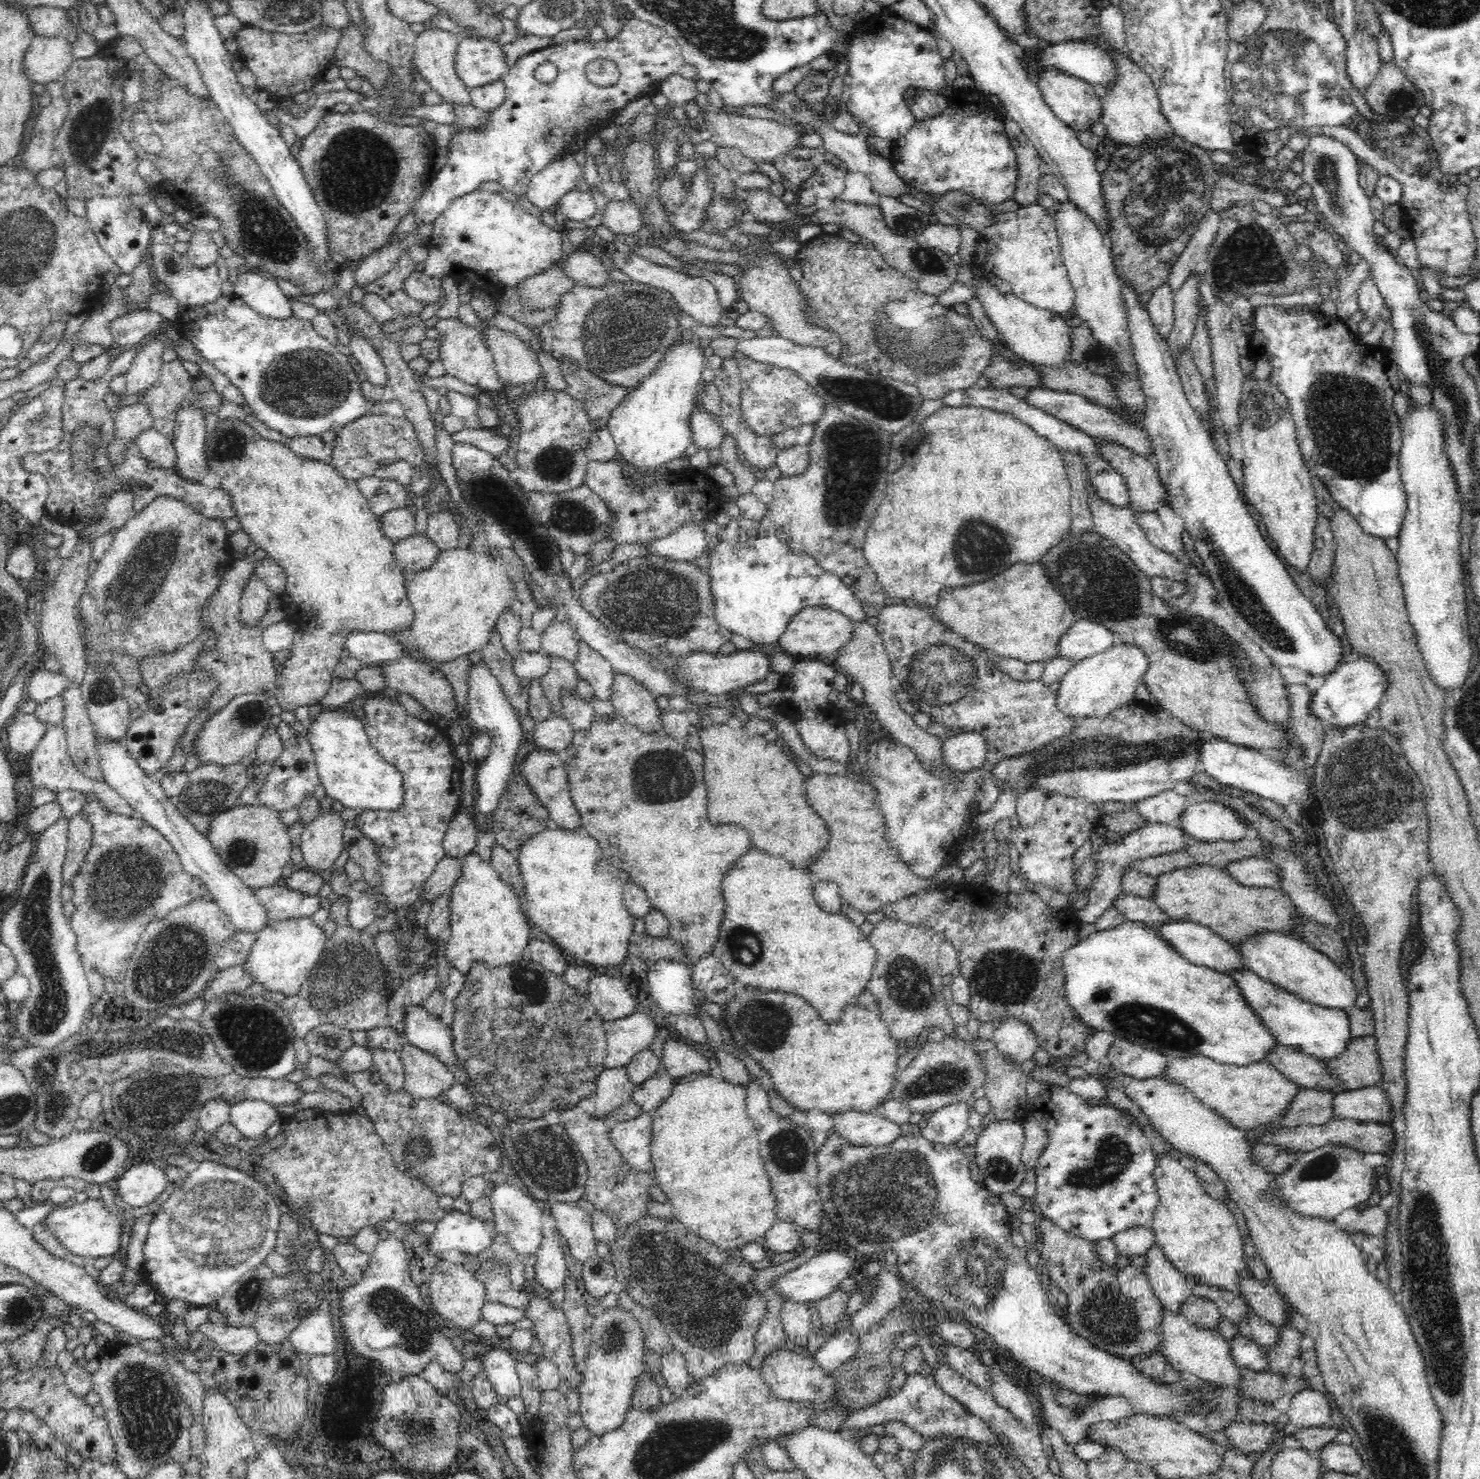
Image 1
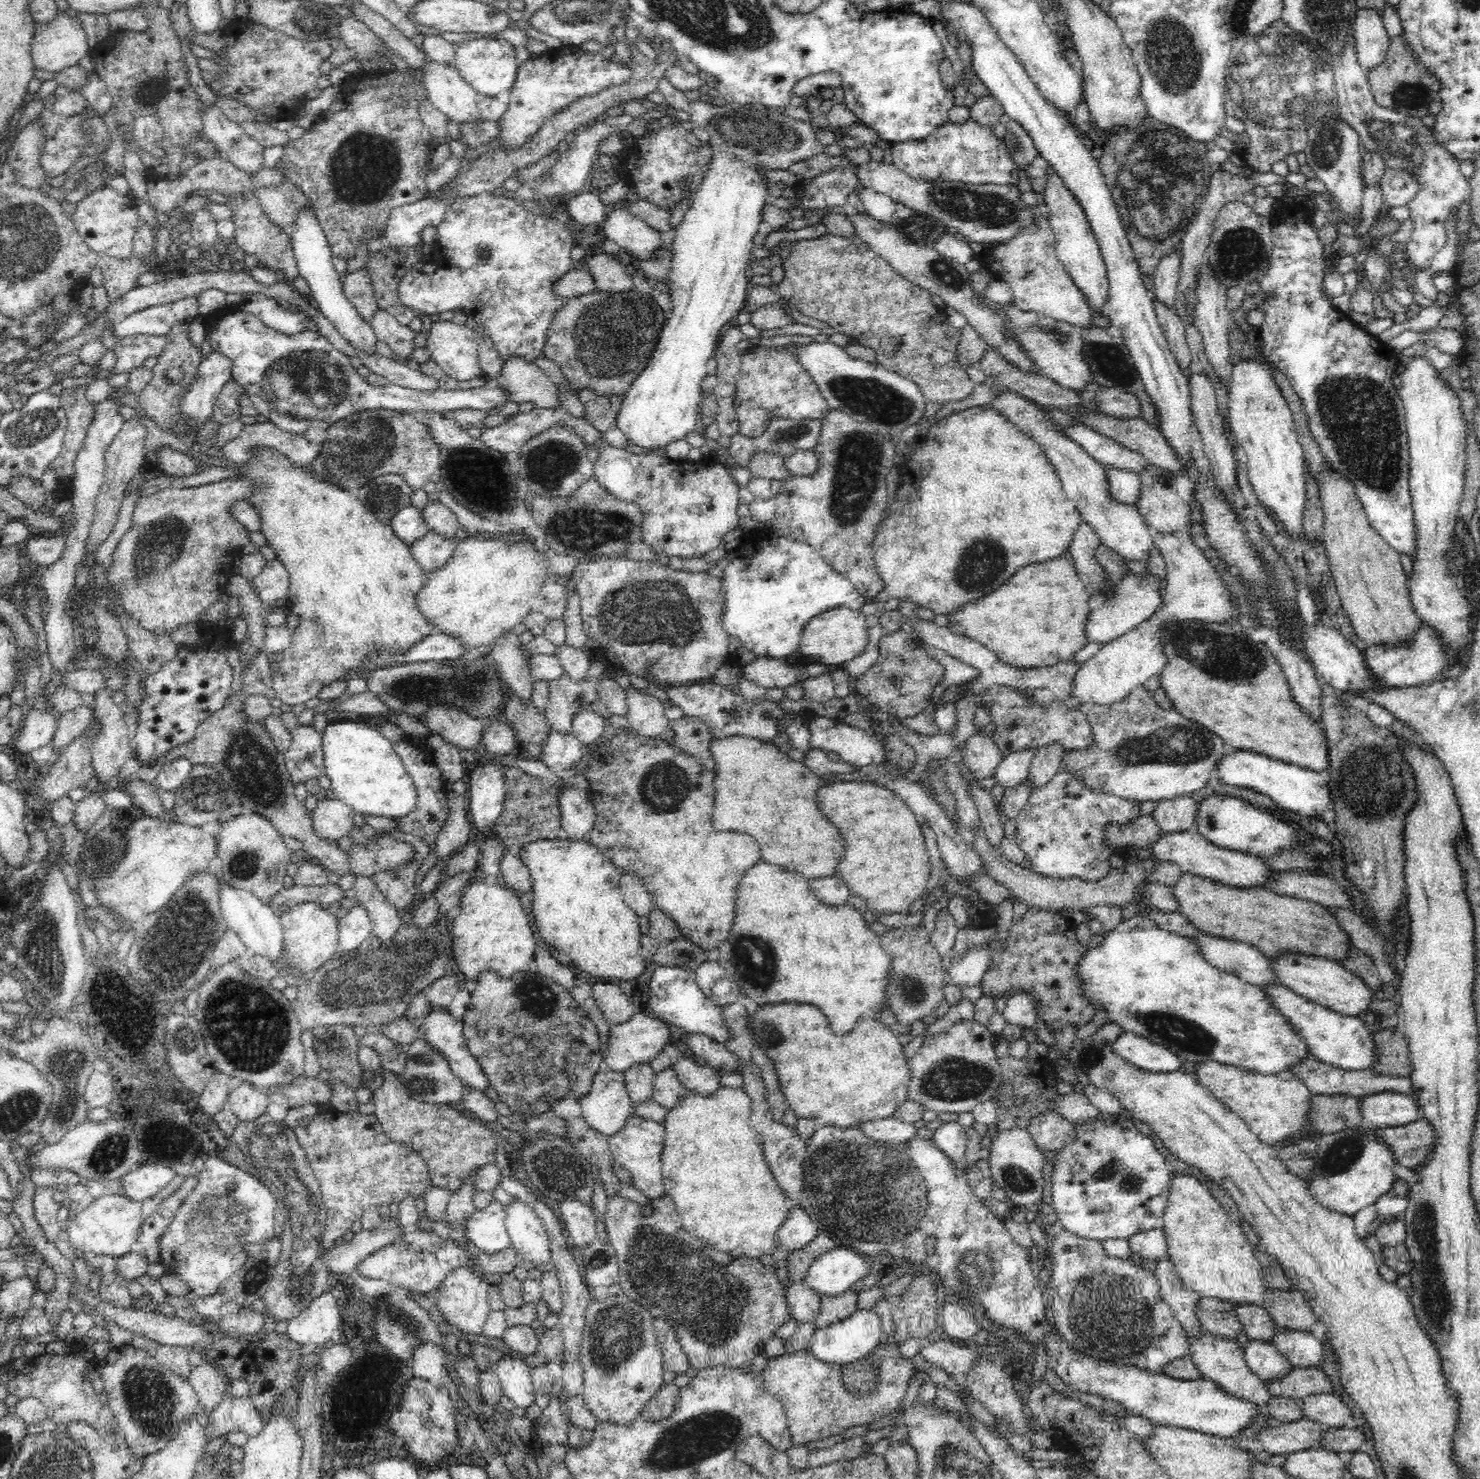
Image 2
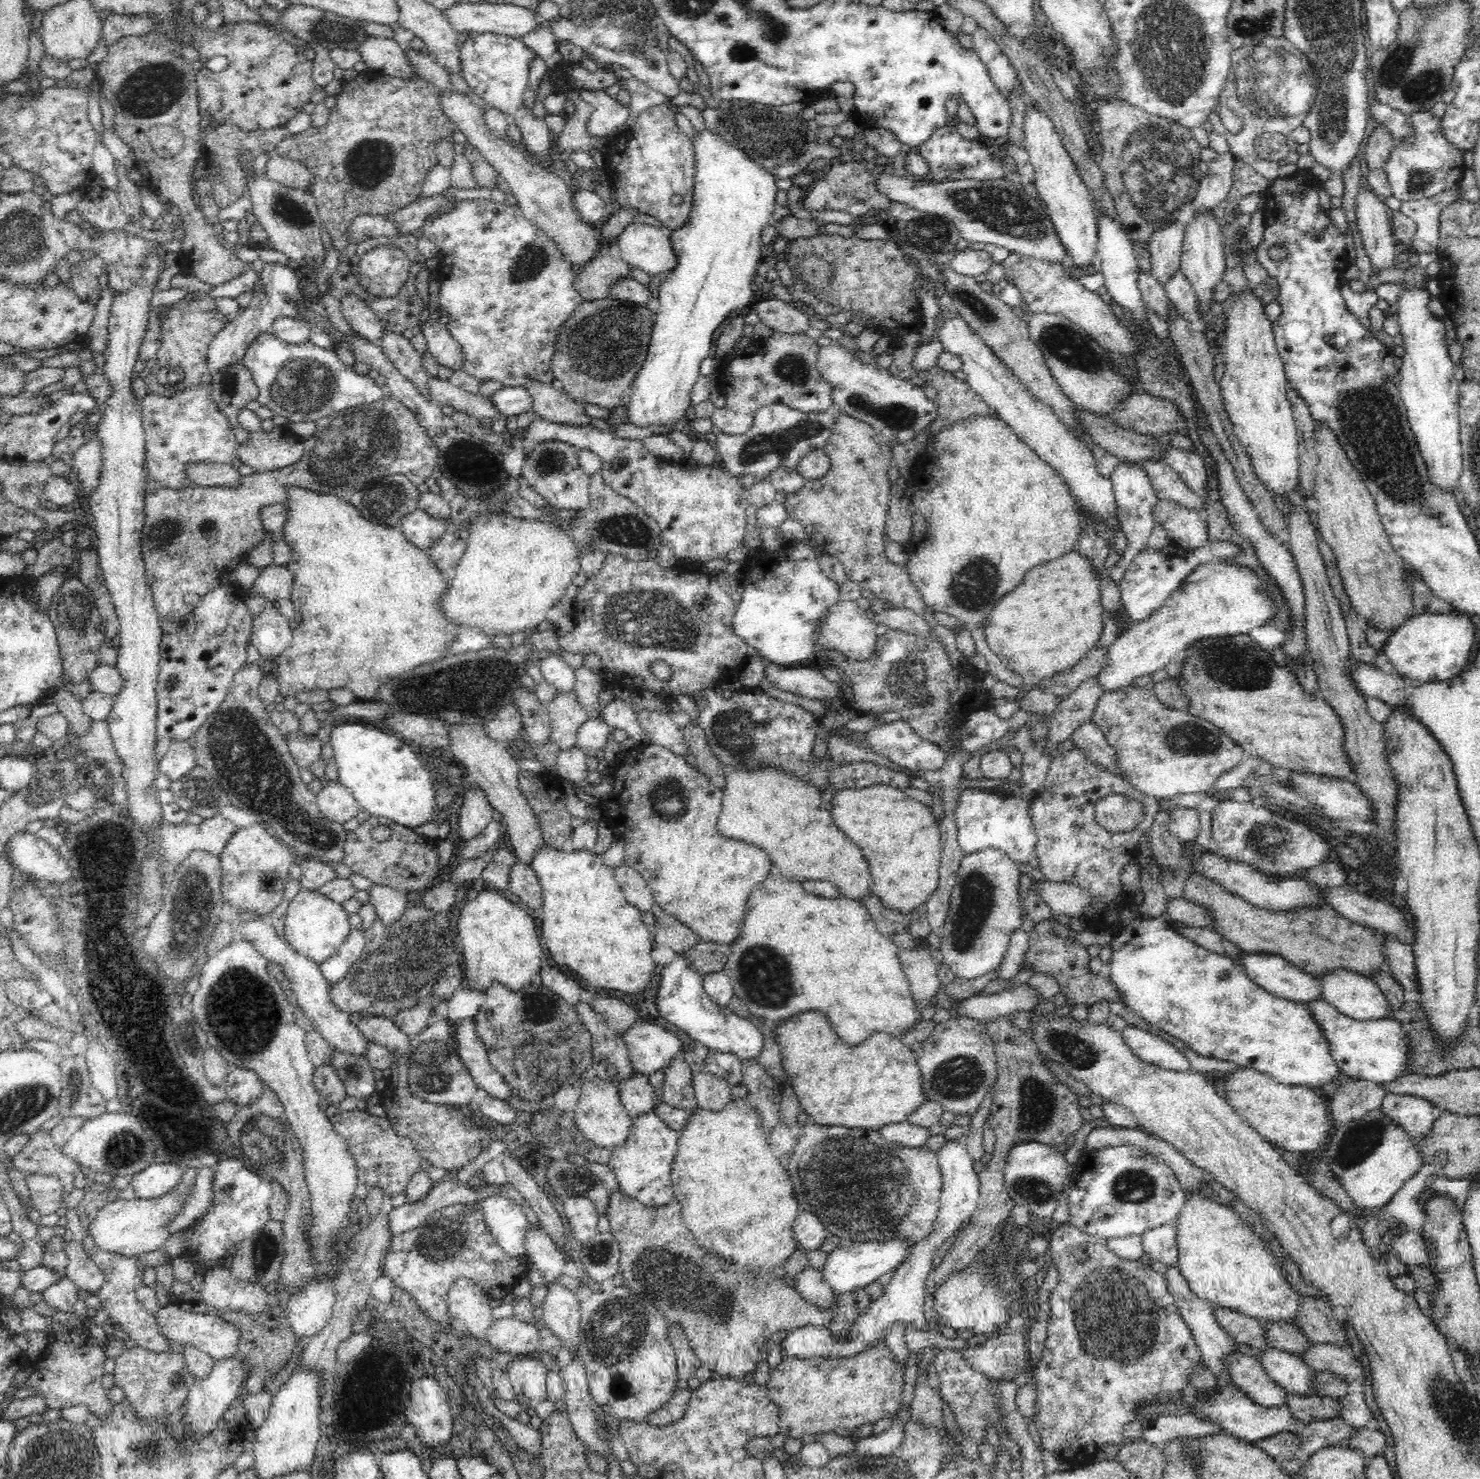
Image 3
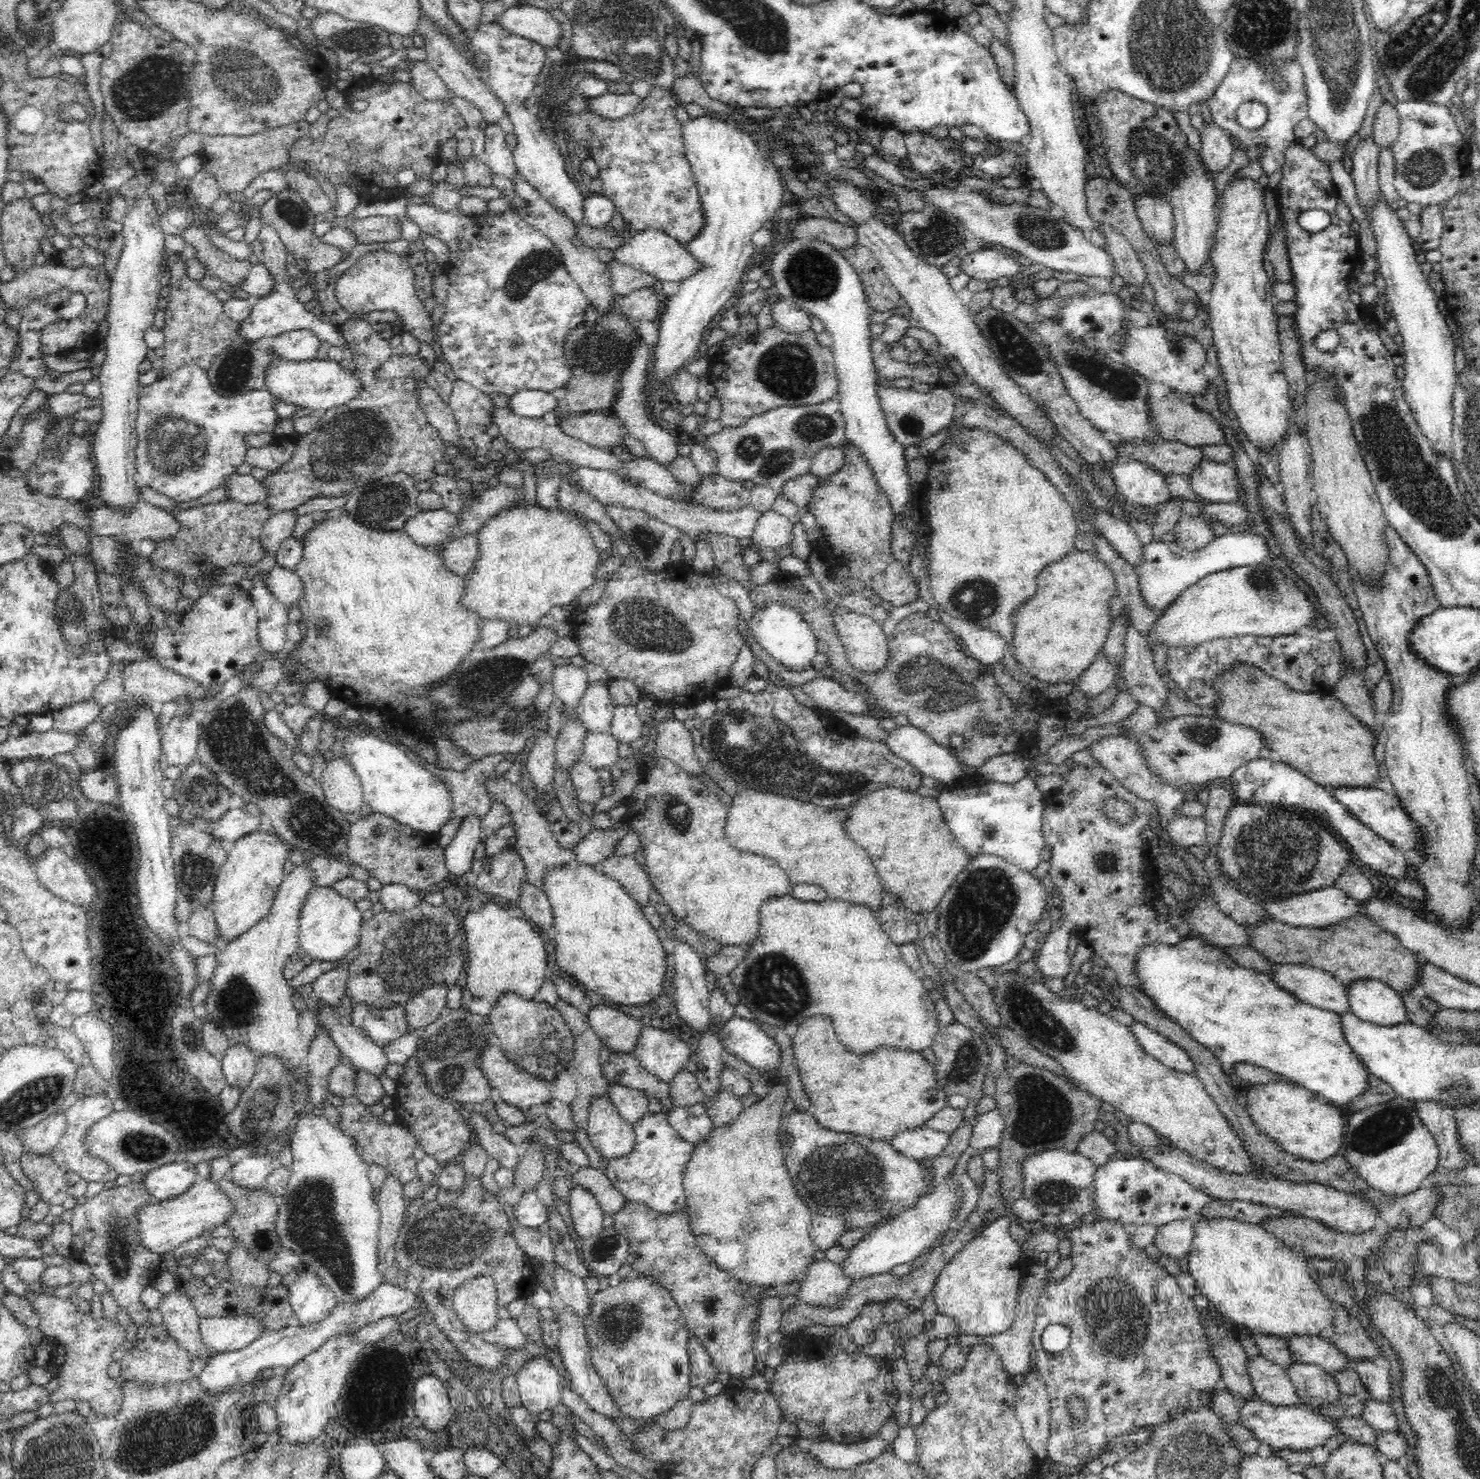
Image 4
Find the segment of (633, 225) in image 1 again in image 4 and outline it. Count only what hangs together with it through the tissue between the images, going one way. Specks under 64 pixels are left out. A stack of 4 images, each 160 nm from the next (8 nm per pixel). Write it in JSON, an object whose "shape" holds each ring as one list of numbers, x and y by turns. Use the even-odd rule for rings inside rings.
{"shape":[[646,229,630,236,628,242,615,250,614,258,621,263,654,276,661,282,682,282,700,272,700,263,688,252,686,245,656,229]]}

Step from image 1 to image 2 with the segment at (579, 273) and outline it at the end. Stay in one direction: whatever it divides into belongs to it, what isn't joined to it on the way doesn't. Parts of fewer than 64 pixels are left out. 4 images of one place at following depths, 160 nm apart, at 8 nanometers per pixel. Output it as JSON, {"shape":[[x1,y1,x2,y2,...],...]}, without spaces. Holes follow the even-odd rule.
{"shape":[[601,252,584,259,579,265,594,277,598,291,616,294,636,290,633,277,625,272,623,260]]}

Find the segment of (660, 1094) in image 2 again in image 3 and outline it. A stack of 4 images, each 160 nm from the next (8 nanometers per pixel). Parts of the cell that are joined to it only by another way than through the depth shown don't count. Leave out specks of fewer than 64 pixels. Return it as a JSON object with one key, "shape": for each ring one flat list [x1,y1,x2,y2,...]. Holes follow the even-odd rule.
{"shape":[[682,1055,676,1056,664,1071,662,1102,670,1106,693,1110,697,1107,695,1076]]}

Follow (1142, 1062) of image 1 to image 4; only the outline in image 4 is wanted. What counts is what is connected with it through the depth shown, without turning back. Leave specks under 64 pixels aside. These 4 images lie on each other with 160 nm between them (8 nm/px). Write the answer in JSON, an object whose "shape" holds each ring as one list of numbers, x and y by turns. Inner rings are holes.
{"shape":[[1134,1022,1131,1025,1140,1046,1143,1047,1152,1058,1164,1063,1164,1066,1174,1070,1195,1074,1195,1065,1192,1062,1191,1055,1174,1042,1170,1042,1159,1031,1143,1023]]}

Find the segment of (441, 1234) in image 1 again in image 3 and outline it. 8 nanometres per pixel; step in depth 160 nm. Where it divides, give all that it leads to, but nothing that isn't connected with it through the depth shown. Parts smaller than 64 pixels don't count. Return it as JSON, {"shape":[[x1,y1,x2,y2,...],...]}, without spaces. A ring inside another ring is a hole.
{"shape":[[498,1195,485,1198,479,1202,493,1236,499,1245,510,1255,523,1257,524,1238,530,1230,530,1223,522,1211,522,1205]]}

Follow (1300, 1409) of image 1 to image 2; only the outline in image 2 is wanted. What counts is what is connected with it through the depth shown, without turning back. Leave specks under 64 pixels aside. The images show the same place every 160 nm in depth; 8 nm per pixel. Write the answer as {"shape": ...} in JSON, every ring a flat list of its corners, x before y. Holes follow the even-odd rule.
{"shape":[[1334,1392,1304,1397,1301,1409,1304,1417,1326,1427,1356,1429,1358,1426,1352,1417,1352,1410]]}

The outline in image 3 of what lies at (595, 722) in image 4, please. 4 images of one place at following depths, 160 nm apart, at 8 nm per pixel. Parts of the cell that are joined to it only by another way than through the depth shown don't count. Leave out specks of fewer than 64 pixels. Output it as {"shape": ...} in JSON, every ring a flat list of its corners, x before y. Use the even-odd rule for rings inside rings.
{"shape":[[584,665,575,670,575,688,578,703,589,717,602,717,602,710,598,711,598,694,601,690,600,677,586,669]]}

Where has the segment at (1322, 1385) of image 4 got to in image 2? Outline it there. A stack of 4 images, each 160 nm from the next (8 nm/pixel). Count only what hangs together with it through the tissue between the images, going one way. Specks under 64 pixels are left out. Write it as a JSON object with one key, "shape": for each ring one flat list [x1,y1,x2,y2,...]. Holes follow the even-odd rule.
{"shape":[[1250,1339,1243,1351,1248,1368,1264,1381,1282,1378,1294,1367,1274,1345,1265,1341]]}

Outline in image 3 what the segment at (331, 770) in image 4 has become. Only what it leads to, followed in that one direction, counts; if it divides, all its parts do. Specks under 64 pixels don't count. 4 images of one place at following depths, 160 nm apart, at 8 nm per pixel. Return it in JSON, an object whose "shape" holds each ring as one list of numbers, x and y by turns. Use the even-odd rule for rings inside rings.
{"shape":[[339,780,322,785,317,794,317,805,327,818,340,823,352,820,360,810,355,795]]}

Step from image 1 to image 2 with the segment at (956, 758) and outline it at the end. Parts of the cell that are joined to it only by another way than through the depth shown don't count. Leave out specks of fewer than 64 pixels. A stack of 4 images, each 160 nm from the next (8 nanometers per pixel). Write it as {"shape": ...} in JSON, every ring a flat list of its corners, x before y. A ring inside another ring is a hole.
{"shape":[[982,733,967,738,961,750,958,757,969,768,971,775,978,779,994,776,1004,758,993,738]]}

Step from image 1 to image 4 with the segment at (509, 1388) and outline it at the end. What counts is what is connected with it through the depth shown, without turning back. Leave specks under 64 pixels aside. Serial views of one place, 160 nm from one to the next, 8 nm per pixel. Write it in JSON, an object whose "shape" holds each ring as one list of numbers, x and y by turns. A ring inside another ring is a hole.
{"shape":[[532,1357,526,1361,515,1374,521,1405,534,1415,551,1410,554,1405,561,1402,561,1384,563,1376,556,1371,557,1360,553,1357]]}

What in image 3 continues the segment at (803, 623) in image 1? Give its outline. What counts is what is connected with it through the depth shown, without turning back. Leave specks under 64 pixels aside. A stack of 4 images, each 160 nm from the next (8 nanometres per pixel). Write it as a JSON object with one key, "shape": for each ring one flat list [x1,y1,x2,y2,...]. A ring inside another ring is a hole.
{"shape":[[842,600,828,610,828,615,823,619,820,633,816,635,815,642,820,644,821,652,837,650,848,660,862,662,875,656,875,648,878,645,878,636,874,632,876,627,877,624,872,621,869,610,860,610,855,601]]}

